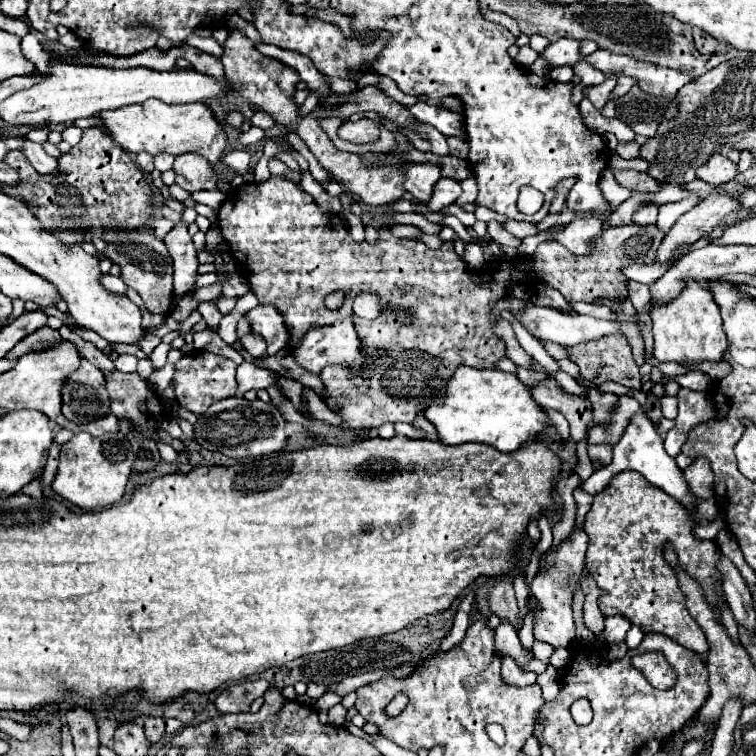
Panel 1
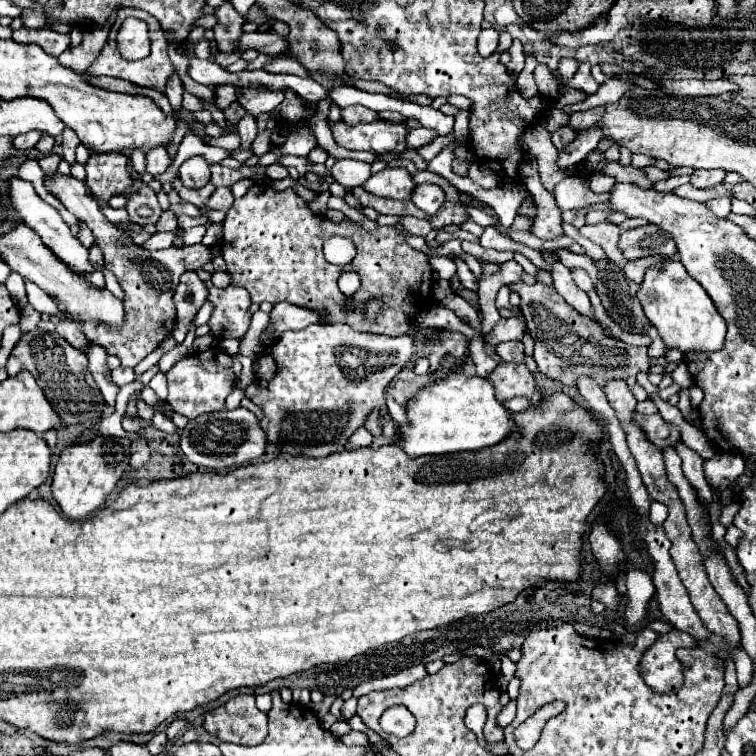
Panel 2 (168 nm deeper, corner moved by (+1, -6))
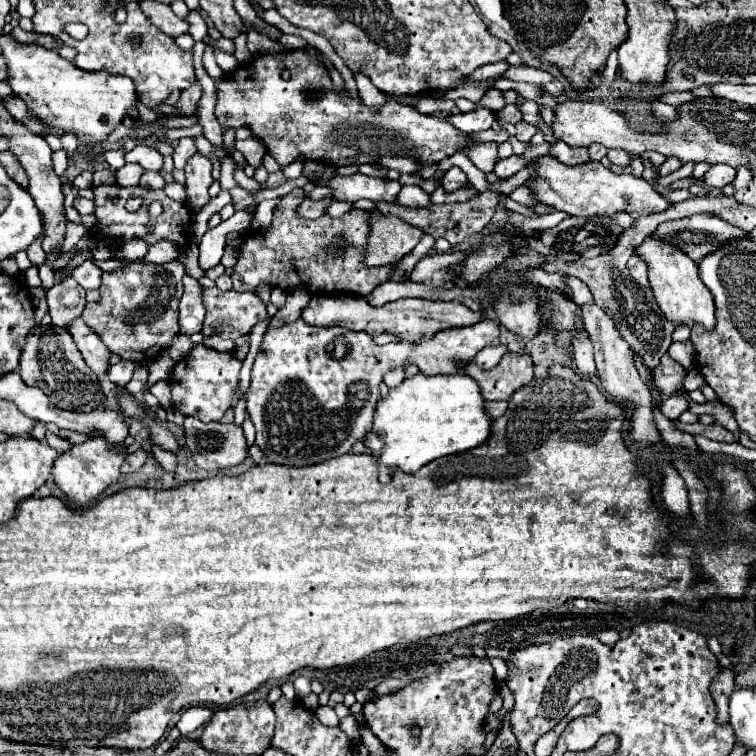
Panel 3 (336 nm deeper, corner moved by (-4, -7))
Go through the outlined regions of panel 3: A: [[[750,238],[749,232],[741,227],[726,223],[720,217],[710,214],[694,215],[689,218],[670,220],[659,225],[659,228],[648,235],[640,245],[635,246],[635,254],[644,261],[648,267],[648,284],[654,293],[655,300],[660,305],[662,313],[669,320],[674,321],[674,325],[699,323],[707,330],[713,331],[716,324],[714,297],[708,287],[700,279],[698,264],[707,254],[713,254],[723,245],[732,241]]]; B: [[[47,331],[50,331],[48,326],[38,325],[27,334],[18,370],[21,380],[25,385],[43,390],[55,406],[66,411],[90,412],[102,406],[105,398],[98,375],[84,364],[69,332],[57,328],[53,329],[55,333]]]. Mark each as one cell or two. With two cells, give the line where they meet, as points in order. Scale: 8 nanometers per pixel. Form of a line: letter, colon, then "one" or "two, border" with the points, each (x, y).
A: two, border (652, 235), (661, 237), (680, 248), (698, 263)
B: one

